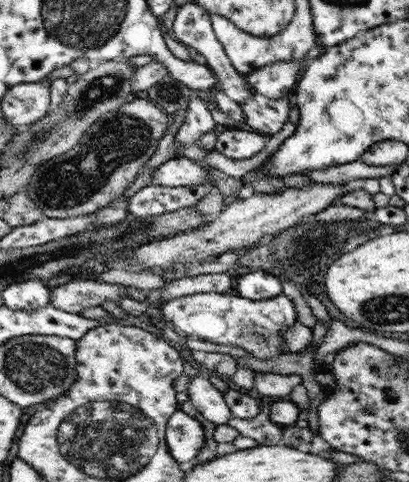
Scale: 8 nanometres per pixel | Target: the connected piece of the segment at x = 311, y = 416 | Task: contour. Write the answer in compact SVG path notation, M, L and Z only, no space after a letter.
M313 345L309 351L280 354L275 358L268 358L267 360L257 360L257 358L248 356L237 357L234 360L236 367L242 366L254 373L300 375L309 400L306 410L308 417L305 421L305 426L308 428L309 433L312 434L317 434L318 432L316 407L326 397L326 392L321 390L313 375L315 372L314 354L317 347L318 345Z

